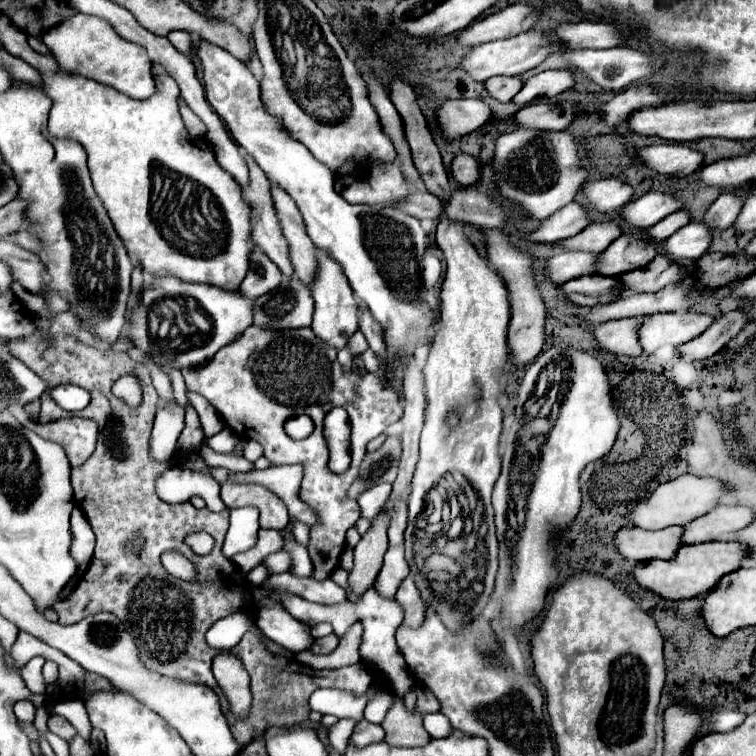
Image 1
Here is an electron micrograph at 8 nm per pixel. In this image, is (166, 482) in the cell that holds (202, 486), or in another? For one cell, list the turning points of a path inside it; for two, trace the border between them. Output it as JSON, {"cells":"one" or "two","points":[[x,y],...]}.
{"cells":"one","points":[[184,484]]}

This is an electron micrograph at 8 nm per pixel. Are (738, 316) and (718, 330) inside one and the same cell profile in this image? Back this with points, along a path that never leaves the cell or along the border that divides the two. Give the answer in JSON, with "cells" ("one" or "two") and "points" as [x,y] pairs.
{"cells":"one","points":[[727,322]]}

